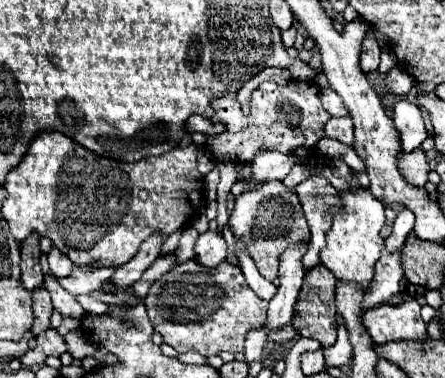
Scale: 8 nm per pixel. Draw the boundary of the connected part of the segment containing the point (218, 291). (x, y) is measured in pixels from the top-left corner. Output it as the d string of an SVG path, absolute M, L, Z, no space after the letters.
M196 260L178 264L172 270L168 270L162 278L158 278L150 286L144 298L144 306L148 310L148 318L154 330L164 338L168 346L172 346L176 352L194 350L194 352L200 352L202 356L220 356L220 352L244 352L246 334L266 324L266 310L268 310L268 302L260 300L252 292L252 288L246 284L246 278L238 266L222 262L210 272L208 268L200 268Z

